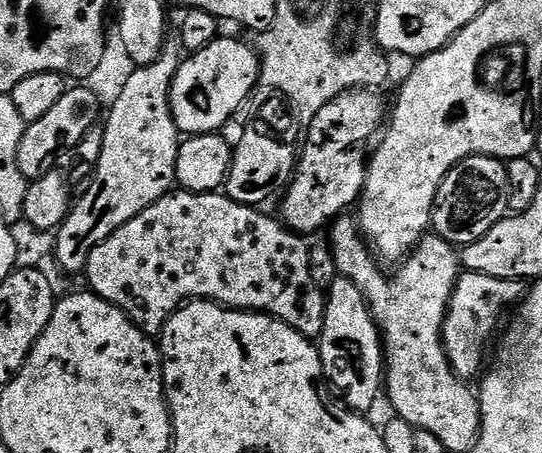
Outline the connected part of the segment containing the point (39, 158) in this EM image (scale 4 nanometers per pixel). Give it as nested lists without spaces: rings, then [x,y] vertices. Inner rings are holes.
[[[77,84],[74,88],[66,89],[63,96],[59,96],[59,101],[39,120],[28,123],[25,128],[23,140],[19,140],[19,172],[27,179],[34,180],[51,173],[57,166],[56,162],[62,161],[63,155],[75,149],[85,138],[86,132],[95,125],[103,114],[101,102],[97,99],[97,94],[93,90],[88,90],[88,85]]]

